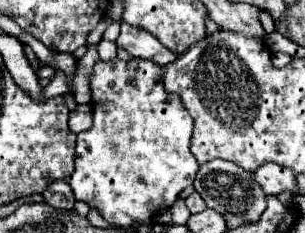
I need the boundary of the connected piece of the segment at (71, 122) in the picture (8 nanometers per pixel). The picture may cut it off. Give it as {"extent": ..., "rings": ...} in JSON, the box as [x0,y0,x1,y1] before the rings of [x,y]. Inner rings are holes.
{"extent":[68,105,92,133],"rings":[[[78,105],[78,108],[71,111],[68,119],[68,127],[72,133],[84,133],[92,127],[92,105]]]}

